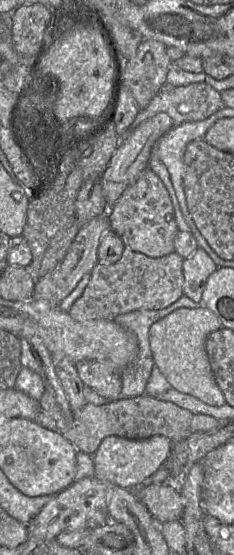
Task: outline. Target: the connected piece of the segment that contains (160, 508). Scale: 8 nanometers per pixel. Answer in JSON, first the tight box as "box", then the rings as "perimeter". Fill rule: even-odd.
{"box":[135,482,184,524],"perimeter":[[[146,482],[135,495],[158,524],[182,519],[184,499],[179,489]]]}

